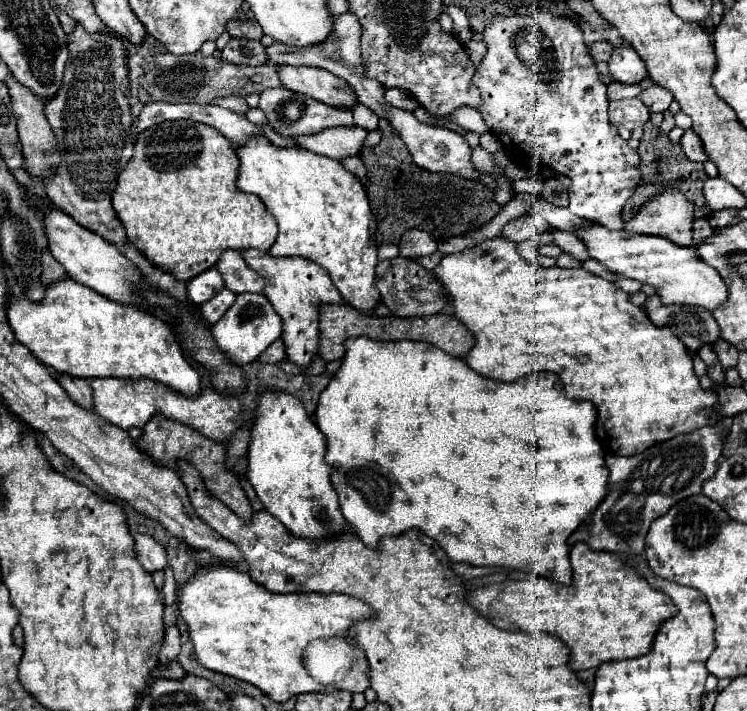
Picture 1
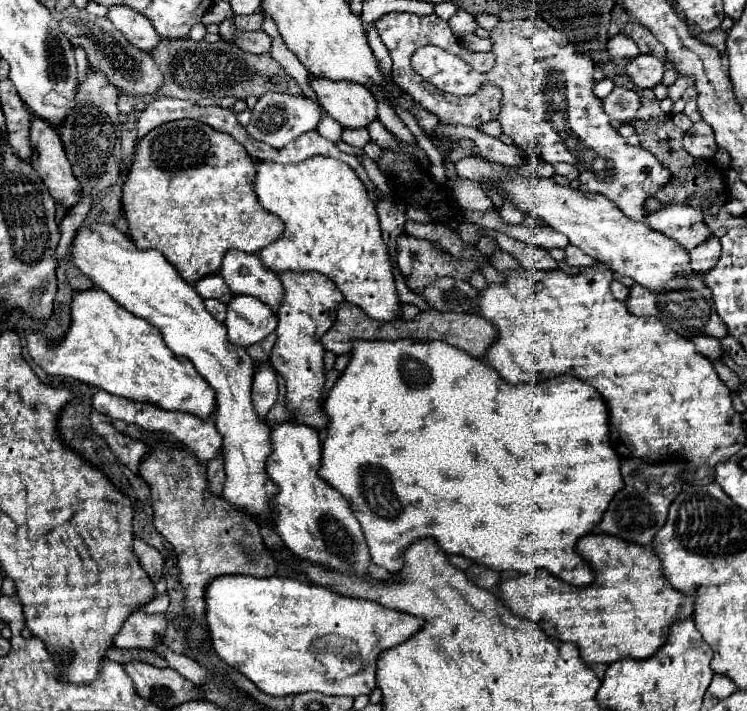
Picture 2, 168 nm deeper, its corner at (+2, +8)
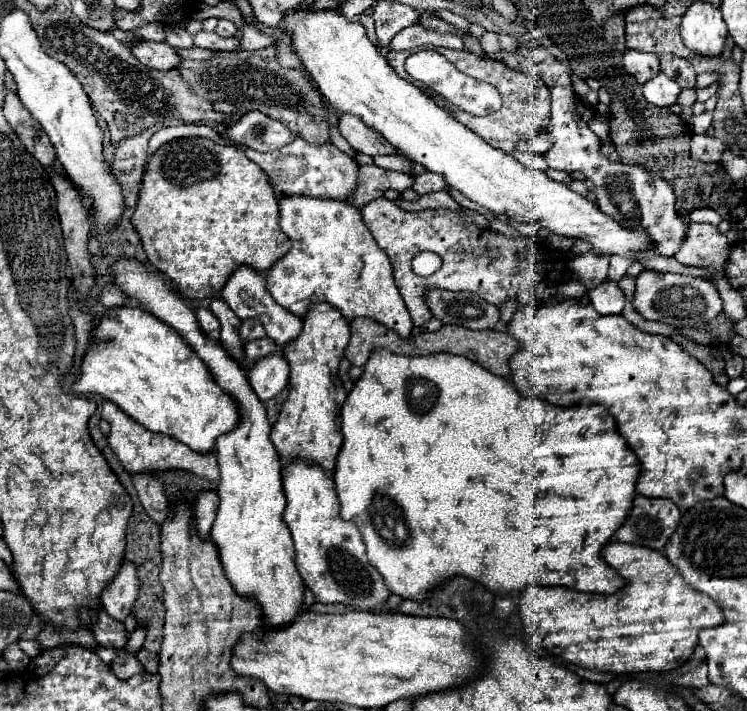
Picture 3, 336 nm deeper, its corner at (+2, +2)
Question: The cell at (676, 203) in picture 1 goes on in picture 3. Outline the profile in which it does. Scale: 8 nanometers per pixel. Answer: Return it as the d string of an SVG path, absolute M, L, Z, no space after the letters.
M688 222L686 238L676 252L676 260L688 266L712 266L722 268L730 252L730 242L710 224Z

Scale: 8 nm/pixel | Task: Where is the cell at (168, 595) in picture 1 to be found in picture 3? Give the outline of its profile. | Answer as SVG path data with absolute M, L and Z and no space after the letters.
M140 624L140 626L132 632L132 636L130 636L130 640L128 640L126 650L130 650L130 652L138 652L138 650L142 648L142 644L144 644L144 634L146 634L146 626L144 626L144 624Z

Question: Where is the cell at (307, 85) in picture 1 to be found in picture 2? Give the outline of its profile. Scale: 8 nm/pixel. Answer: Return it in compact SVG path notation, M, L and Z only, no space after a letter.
M310 78L310 86L324 110L340 122L342 128L368 128L378 118L372 92L360 84L334 82L326 78Z

